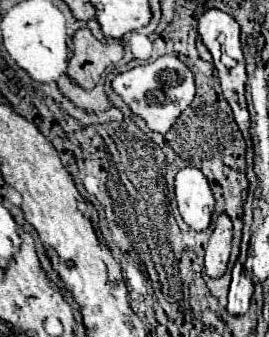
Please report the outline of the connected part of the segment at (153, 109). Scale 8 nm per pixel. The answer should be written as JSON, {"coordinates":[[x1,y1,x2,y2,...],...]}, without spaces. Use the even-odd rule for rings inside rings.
{"coordinates":[[165,55,155,59,153,63,137,65,125,73,119,73,113,79,113,89,121,95,121,99,131,107,135,115,145,119,151,131,167,133,177,117,191,105,195,97,195,79,191,69,183,61]]}

